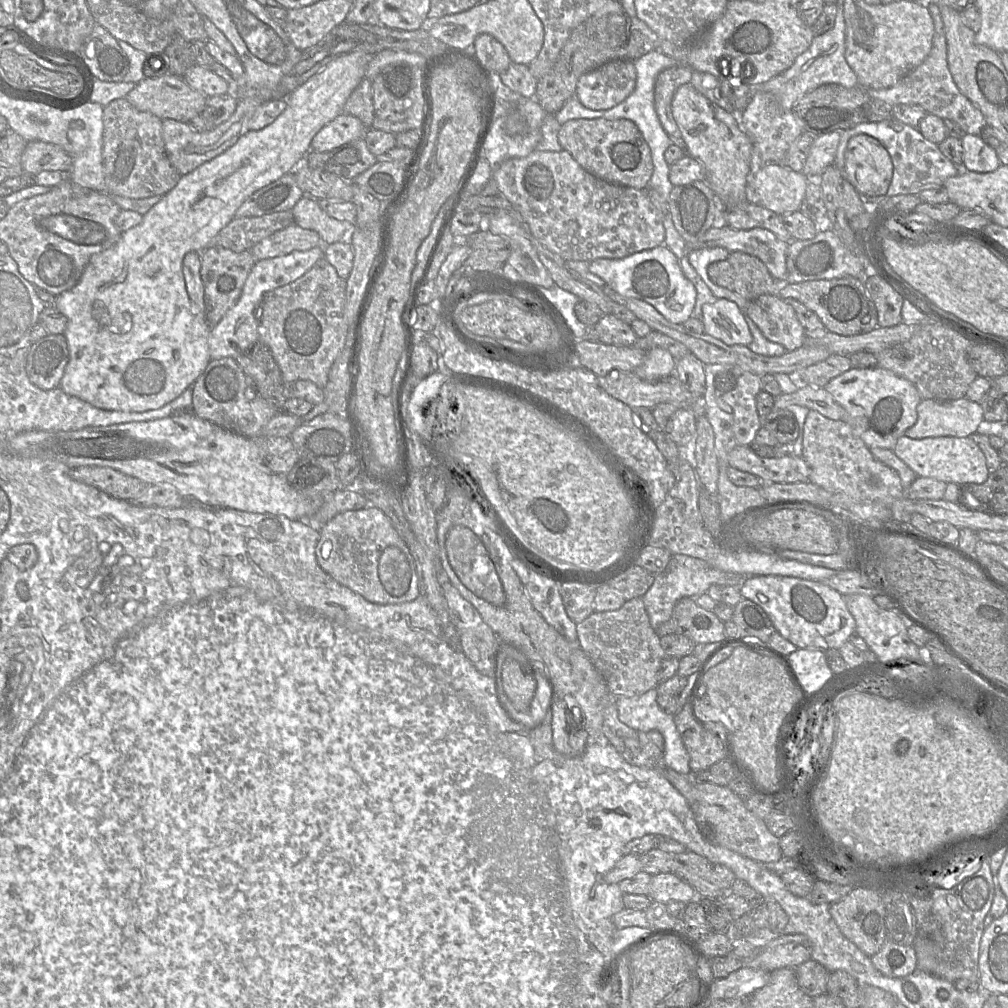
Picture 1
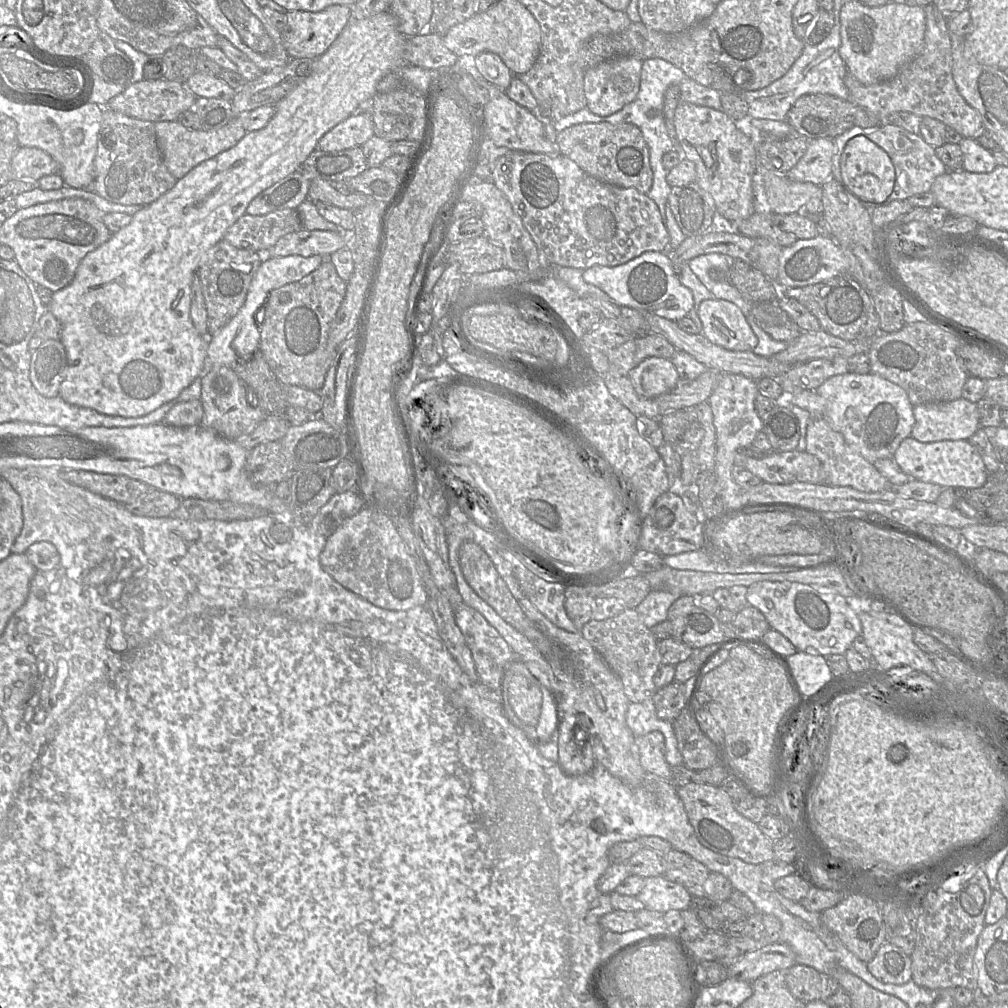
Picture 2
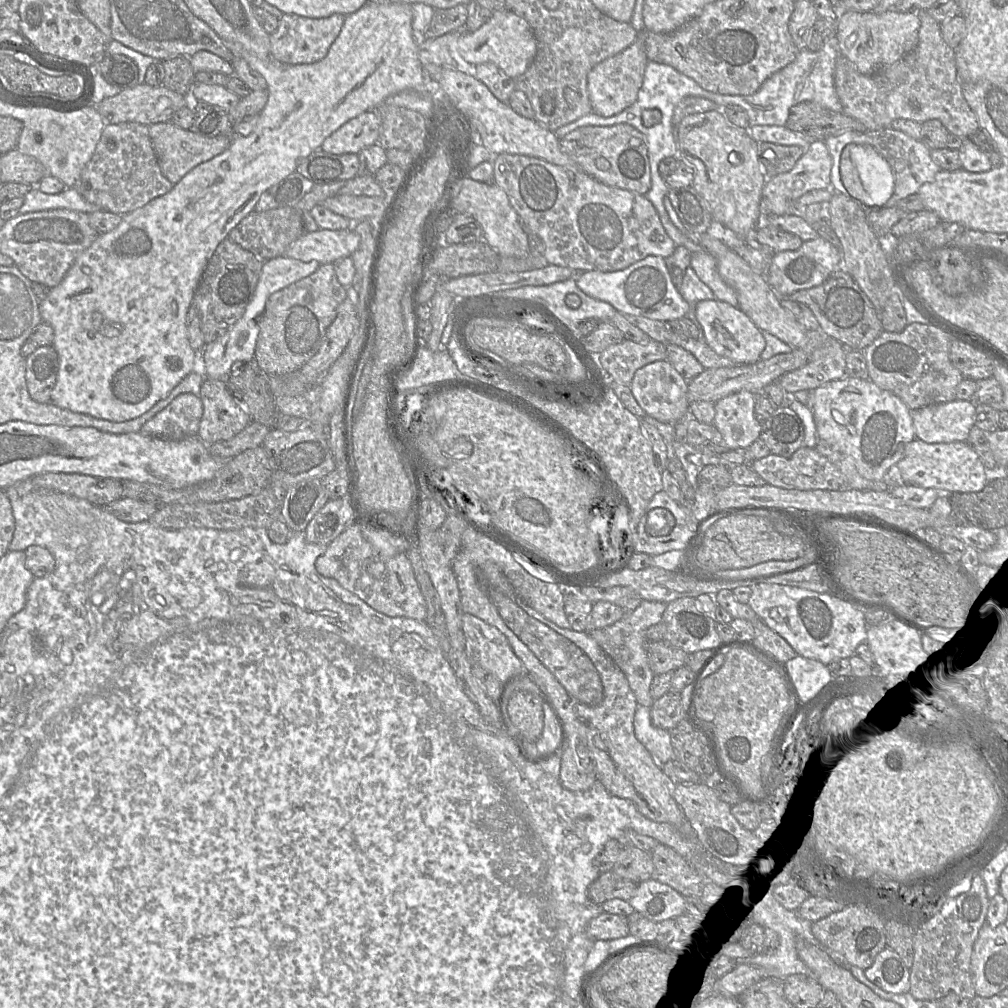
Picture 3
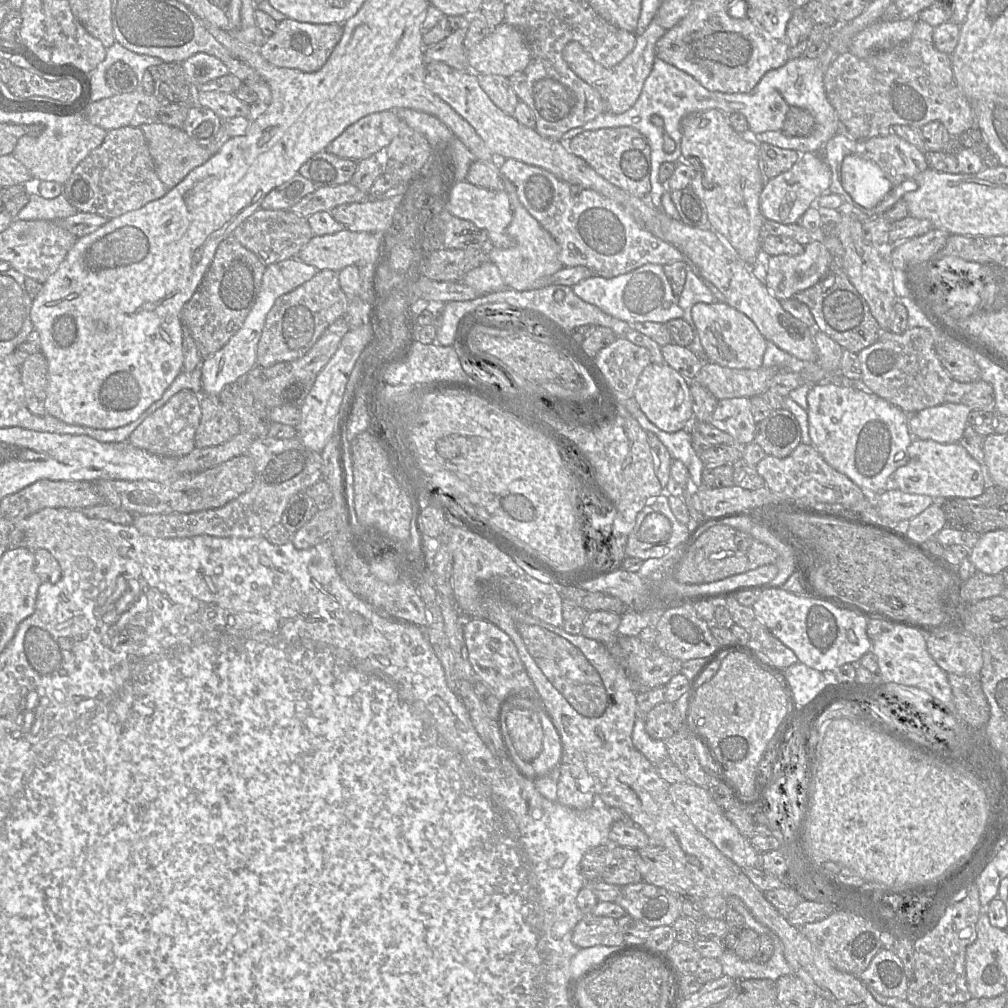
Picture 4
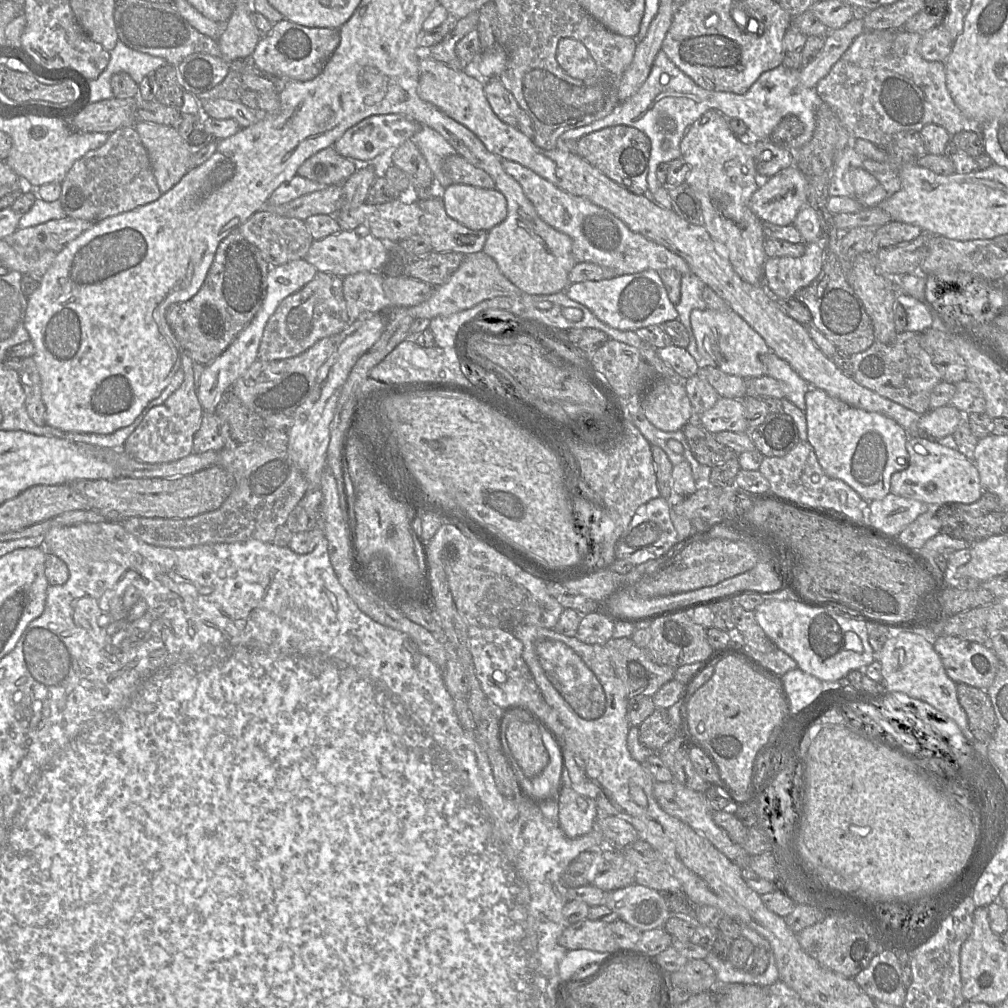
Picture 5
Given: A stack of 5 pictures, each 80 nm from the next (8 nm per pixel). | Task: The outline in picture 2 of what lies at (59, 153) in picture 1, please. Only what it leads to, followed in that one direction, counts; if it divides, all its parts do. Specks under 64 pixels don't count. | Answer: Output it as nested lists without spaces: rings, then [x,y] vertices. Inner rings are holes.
[[[20,147],[11,160],[14,179],[39,180],[59,173],[59,164],[44,150],[35,147]]]

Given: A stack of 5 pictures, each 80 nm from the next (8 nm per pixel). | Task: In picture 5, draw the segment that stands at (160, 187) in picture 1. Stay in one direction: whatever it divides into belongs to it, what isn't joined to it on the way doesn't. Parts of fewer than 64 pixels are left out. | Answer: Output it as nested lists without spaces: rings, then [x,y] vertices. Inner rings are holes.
[[[134,127],[117,129],[109,135],[103,146],[77,160],[61,186],[59,201],[66,215],[91,223],[131,211],[158,200],[162,195],[147,150]]]

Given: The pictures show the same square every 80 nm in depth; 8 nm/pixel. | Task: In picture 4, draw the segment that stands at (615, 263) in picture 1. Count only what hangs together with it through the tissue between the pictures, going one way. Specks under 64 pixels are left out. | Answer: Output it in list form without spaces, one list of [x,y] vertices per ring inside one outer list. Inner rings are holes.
[[[645,264],[631,272],[616,277],[605,278],[595,275],[572,286],[577,297],[597,306],[606,314],[628,324],[637,322],[667,323],[683,318],[684,312],[678,305],[678,298],[664,273],[663,266]]]

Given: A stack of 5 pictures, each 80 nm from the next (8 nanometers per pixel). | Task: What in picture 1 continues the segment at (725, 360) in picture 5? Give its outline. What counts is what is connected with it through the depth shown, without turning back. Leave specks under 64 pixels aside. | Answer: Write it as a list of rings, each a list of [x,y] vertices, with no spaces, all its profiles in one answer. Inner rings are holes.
[[[717,299],[702,308],[704,334],[727,345],[748,346],[752,340],[745,314],[738,305],[727,299]]]

